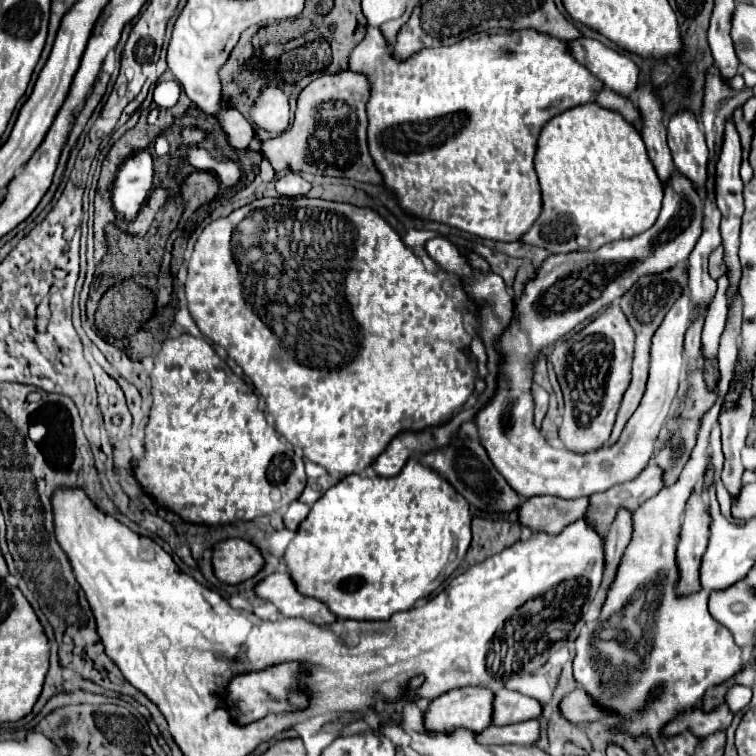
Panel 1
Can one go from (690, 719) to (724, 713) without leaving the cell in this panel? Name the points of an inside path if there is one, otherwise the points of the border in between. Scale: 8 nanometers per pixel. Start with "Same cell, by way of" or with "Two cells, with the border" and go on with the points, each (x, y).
Same cell, by way of (707, 719)

